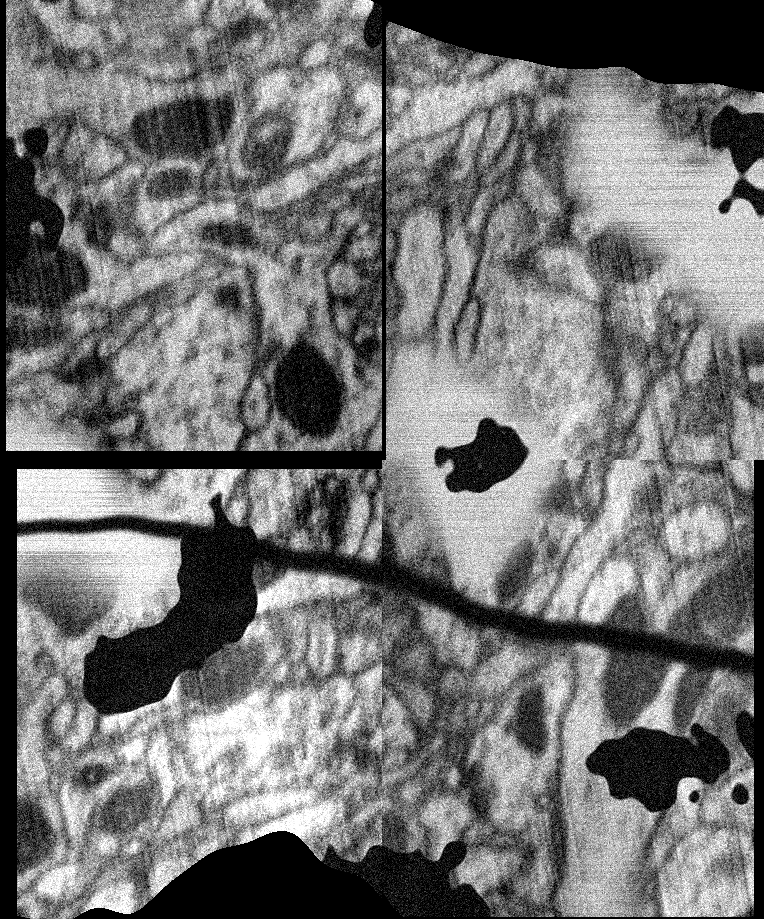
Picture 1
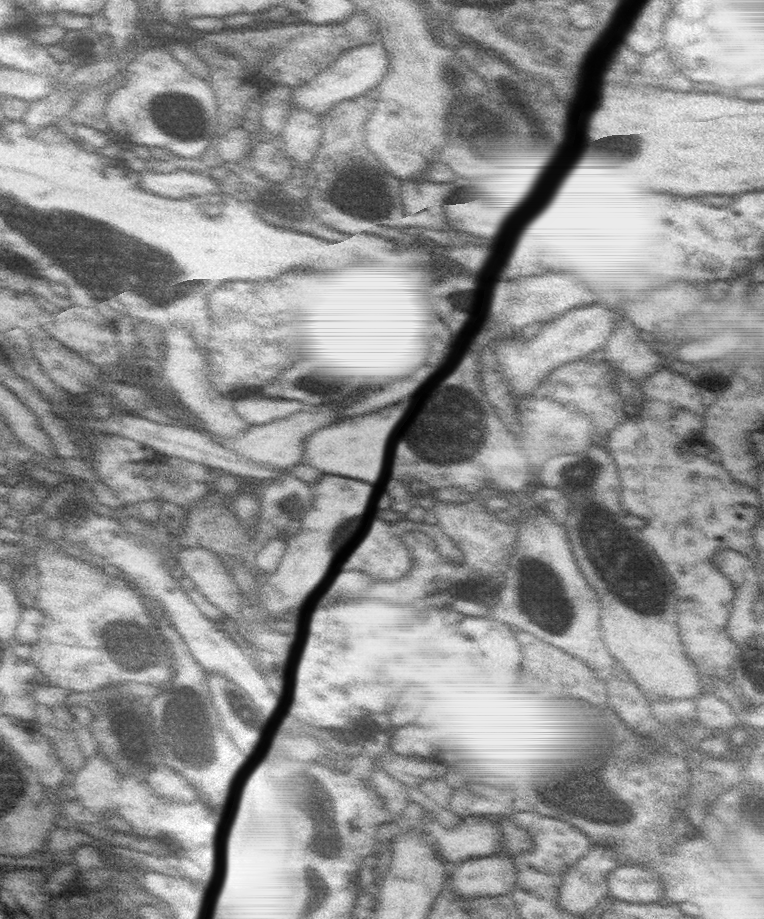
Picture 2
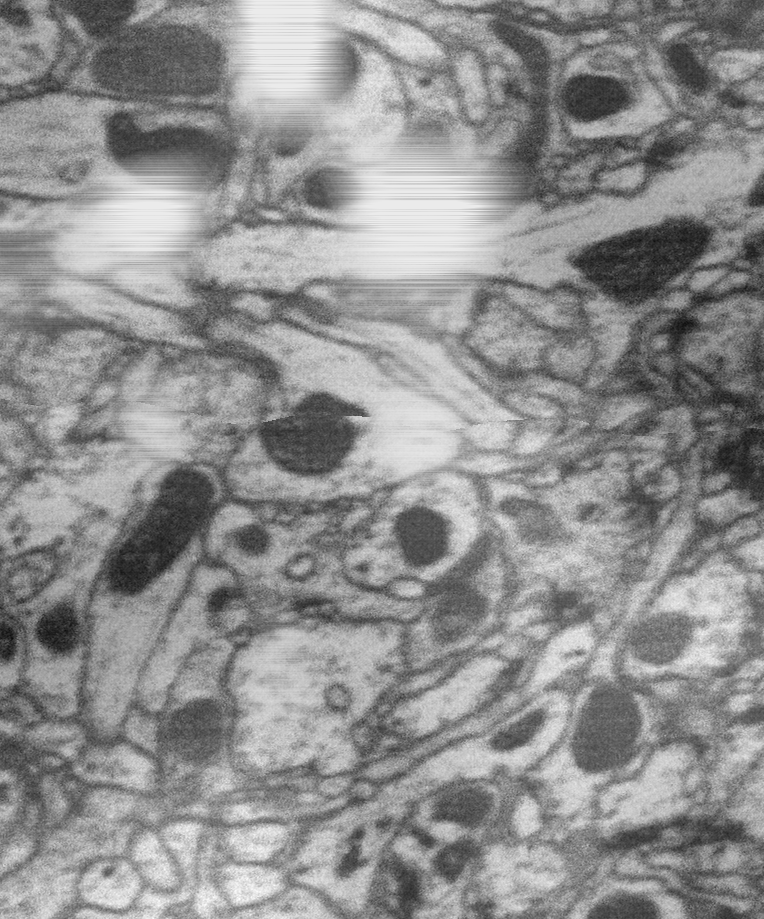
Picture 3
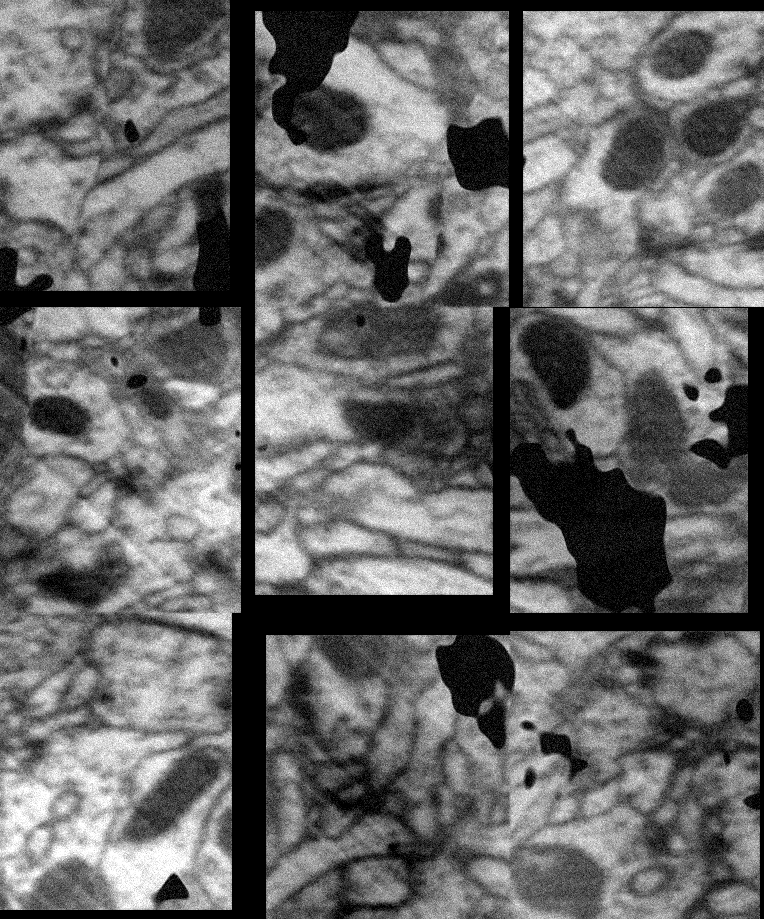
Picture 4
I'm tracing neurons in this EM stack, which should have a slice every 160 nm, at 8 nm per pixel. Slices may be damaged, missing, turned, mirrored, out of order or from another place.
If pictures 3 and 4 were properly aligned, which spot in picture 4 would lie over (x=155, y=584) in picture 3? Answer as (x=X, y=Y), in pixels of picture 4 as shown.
(x=149, y=864)

